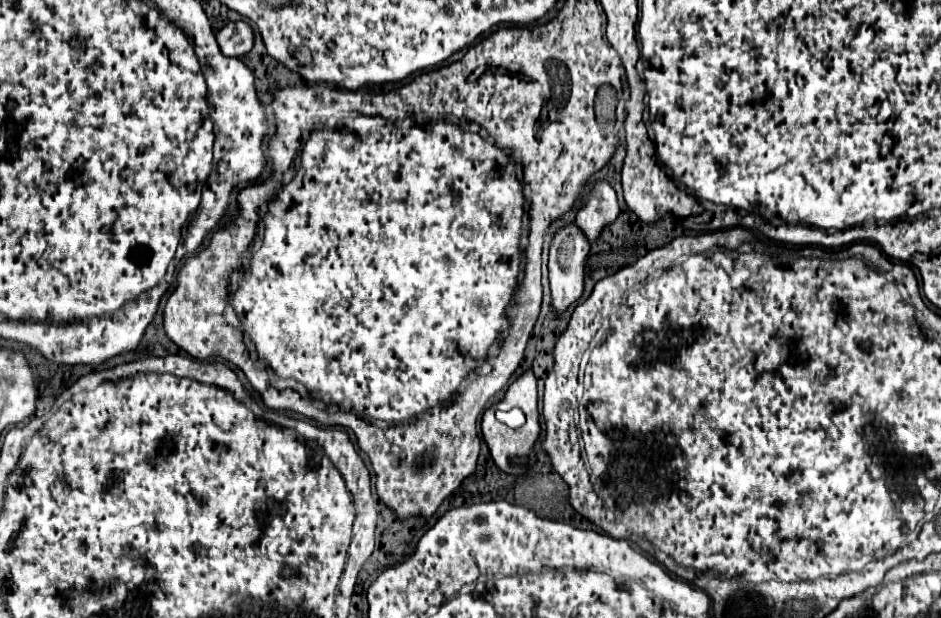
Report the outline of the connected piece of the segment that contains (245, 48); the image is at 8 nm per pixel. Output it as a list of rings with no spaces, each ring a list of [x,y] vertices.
[[[228,22],[216,34],[216,40],[218,40],[218,46],[224,56],[240,58],[252,50],[254,32],[248,22]]]

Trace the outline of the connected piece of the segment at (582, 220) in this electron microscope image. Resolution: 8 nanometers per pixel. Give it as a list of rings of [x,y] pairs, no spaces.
[[[596,180],[594,188],[588,192],[584,204],[576,214],[576,224],[582,228],[582,232],[586,232],[590,242],[594,242],[600,236],[602,228],[612,224],[618,214],[620,208],[614,188],[608,184],[608,180]]]

